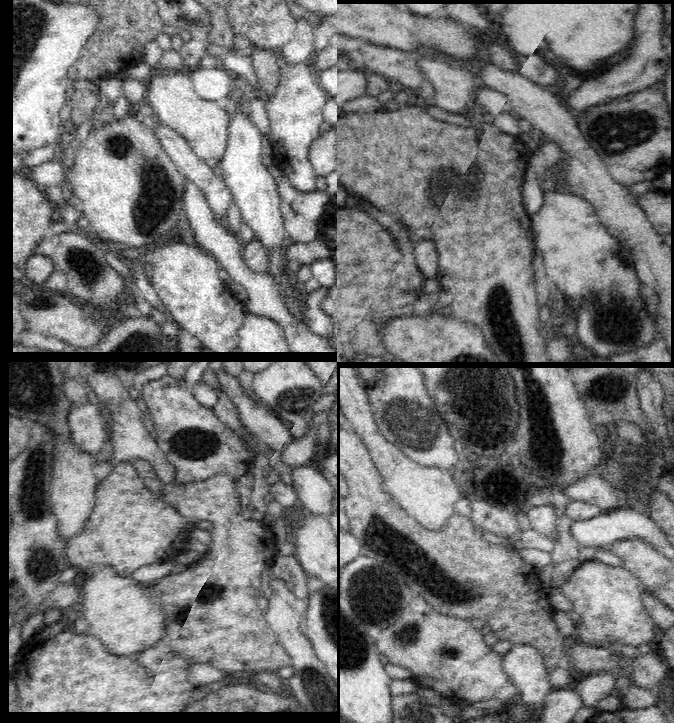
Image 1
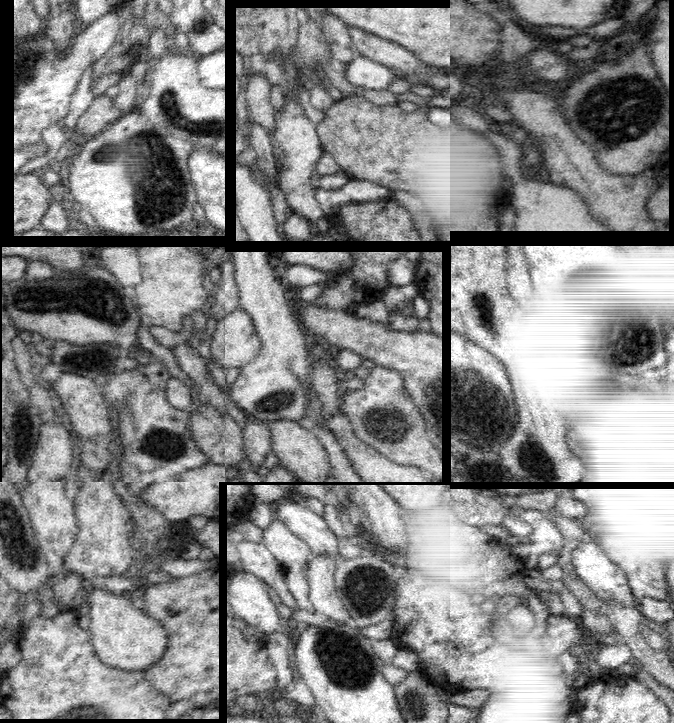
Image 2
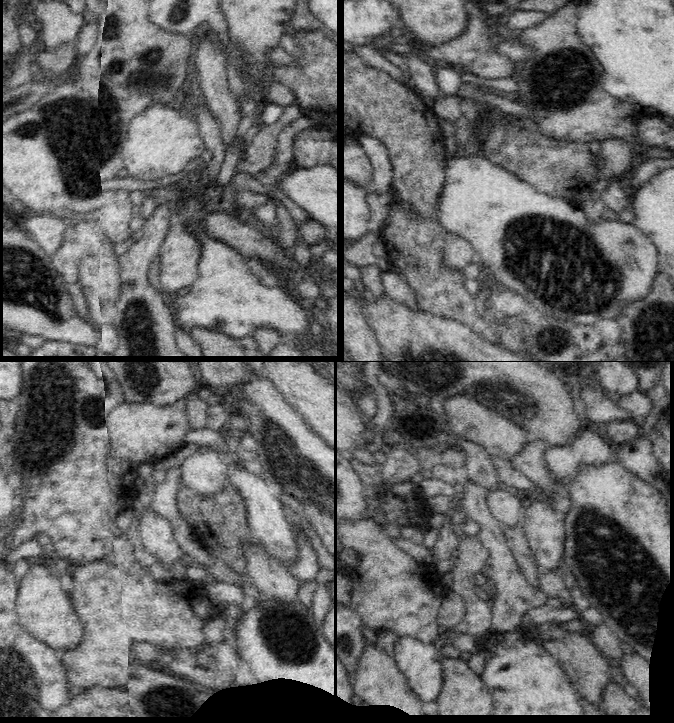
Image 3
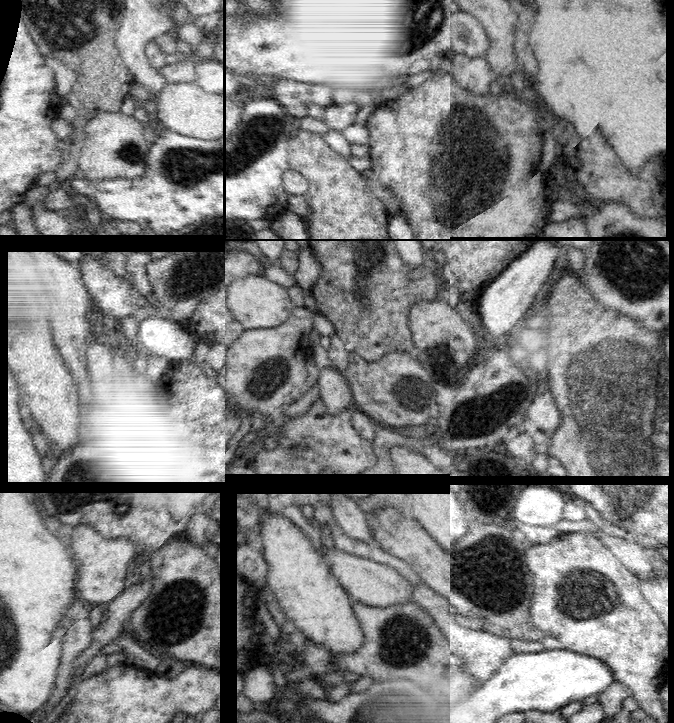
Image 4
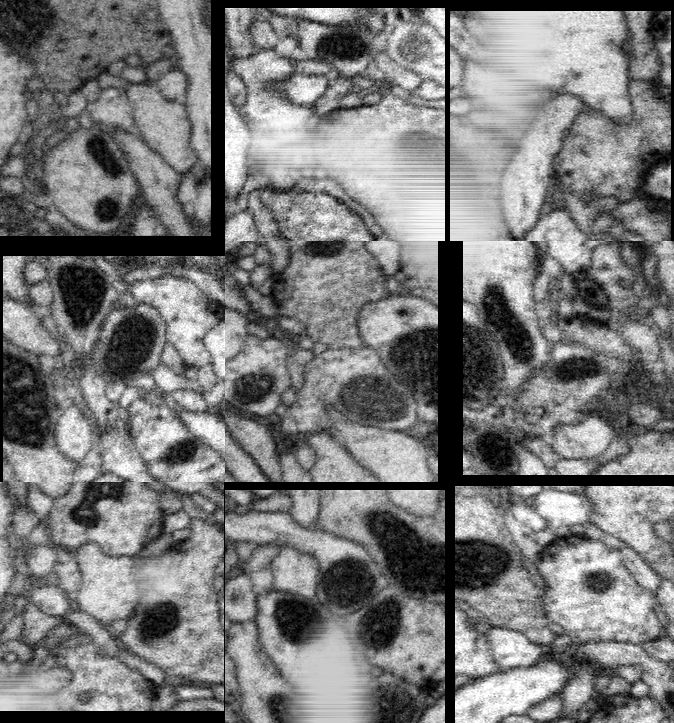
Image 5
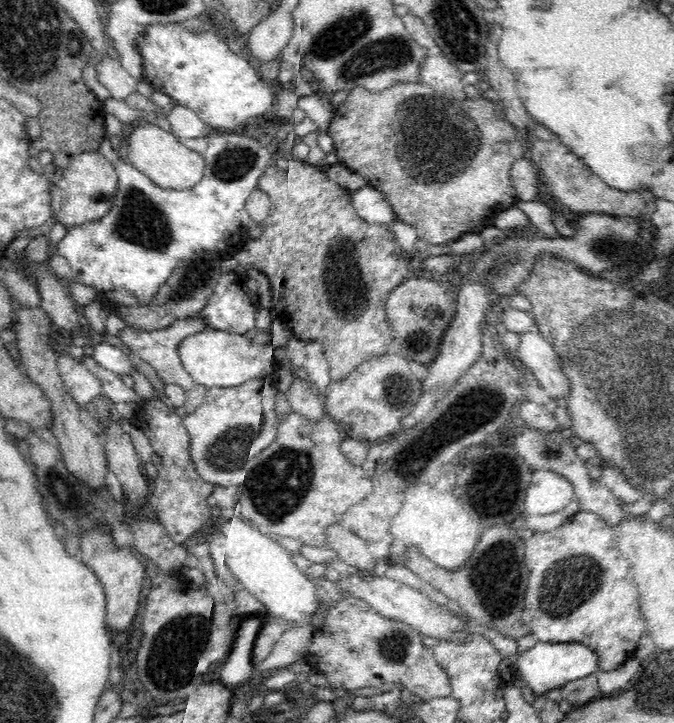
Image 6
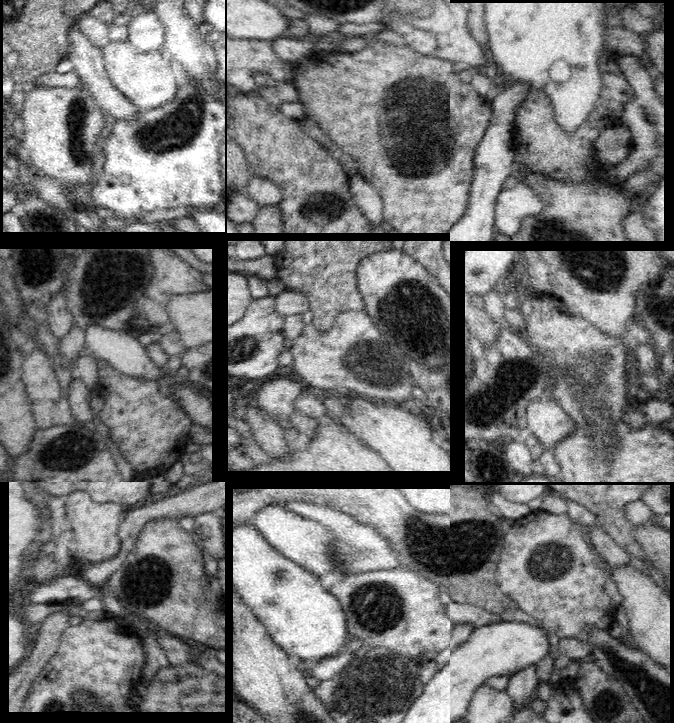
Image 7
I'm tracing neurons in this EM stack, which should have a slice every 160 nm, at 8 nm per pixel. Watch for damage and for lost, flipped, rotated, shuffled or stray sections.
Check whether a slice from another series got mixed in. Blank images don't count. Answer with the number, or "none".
none

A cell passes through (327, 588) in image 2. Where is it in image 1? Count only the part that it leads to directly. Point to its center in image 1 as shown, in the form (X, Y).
(344, 547)

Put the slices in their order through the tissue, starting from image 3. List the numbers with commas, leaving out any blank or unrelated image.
3, 2, 1, 5, 7, 4, 6

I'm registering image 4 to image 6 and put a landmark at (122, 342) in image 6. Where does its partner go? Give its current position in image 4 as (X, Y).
(161, 304)

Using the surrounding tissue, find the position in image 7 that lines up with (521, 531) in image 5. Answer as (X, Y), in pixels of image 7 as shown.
(497, 514)

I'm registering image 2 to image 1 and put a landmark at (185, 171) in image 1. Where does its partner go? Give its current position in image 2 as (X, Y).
(186, 166)

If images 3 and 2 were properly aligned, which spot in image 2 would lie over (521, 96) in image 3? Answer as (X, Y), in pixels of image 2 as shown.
(587, 122)

